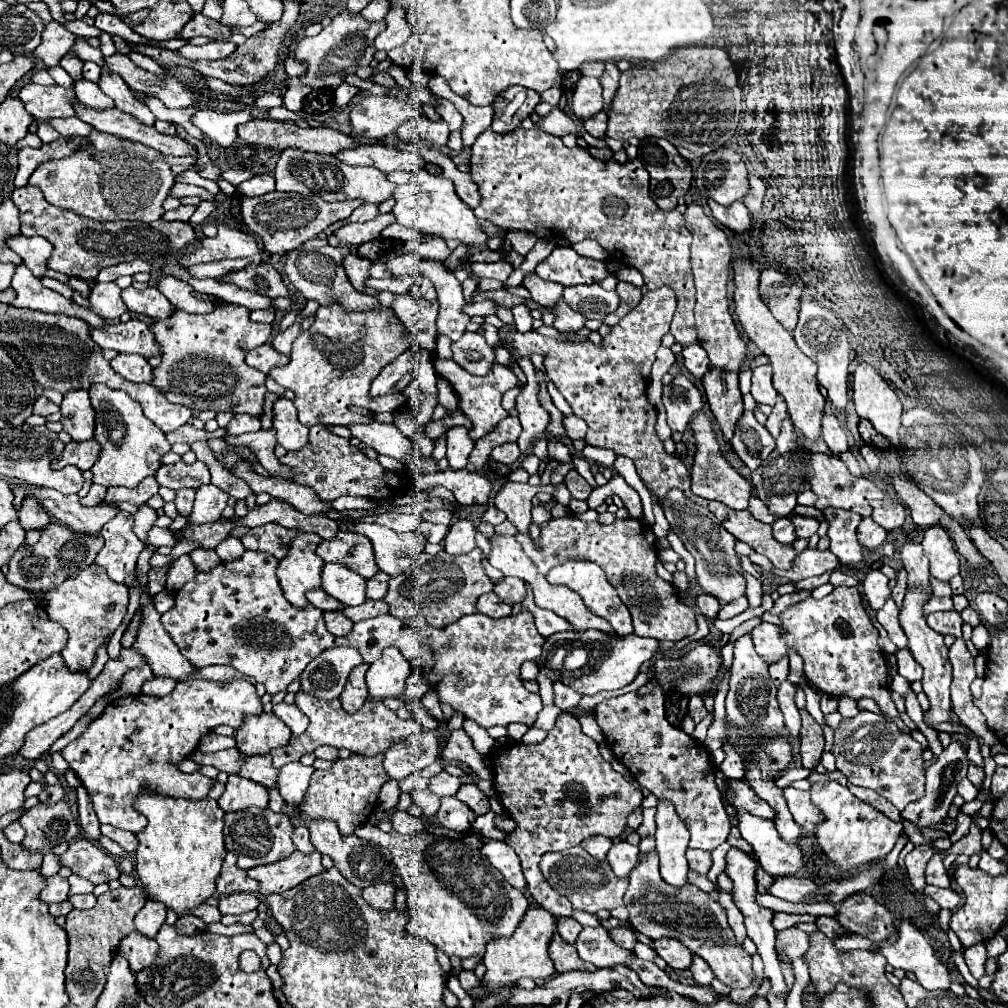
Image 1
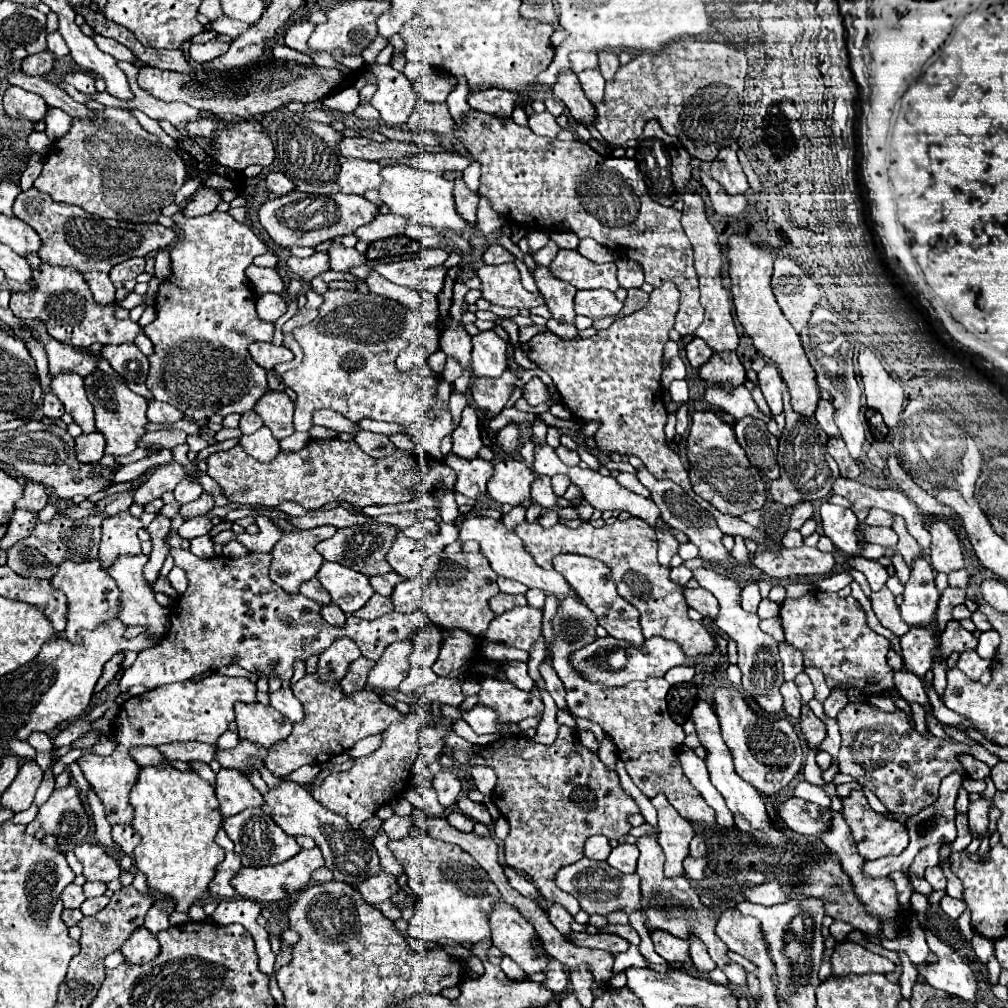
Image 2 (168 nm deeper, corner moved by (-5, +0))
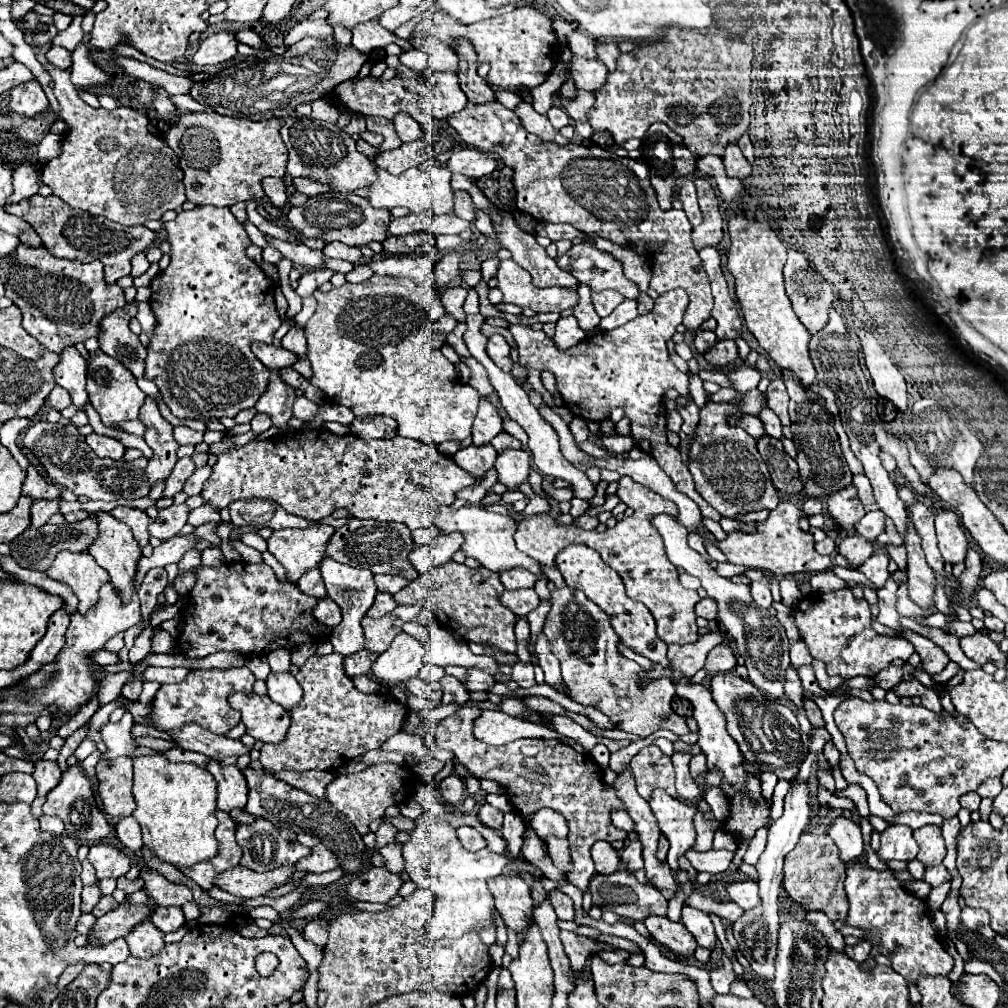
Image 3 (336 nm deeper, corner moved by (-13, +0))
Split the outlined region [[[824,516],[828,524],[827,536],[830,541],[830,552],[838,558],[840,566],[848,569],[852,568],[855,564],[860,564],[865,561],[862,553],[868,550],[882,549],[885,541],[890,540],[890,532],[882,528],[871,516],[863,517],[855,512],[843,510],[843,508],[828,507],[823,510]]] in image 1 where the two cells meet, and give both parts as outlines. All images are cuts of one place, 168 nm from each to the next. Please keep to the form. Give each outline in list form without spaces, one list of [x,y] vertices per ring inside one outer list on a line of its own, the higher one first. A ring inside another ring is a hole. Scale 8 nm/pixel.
[[[833,507],[826,508],[823,513],[828,524],[829,550],[838,558],[840,566],[850,569],[864,562],[862,553],[865,554],[865,551],[857,539],[857,528],[863,516]]]
[[[871,516],[862,517],[857,528],[858,543],[864,551],[882,549],[885,541],[890,540],[890,532],[882,528]]]

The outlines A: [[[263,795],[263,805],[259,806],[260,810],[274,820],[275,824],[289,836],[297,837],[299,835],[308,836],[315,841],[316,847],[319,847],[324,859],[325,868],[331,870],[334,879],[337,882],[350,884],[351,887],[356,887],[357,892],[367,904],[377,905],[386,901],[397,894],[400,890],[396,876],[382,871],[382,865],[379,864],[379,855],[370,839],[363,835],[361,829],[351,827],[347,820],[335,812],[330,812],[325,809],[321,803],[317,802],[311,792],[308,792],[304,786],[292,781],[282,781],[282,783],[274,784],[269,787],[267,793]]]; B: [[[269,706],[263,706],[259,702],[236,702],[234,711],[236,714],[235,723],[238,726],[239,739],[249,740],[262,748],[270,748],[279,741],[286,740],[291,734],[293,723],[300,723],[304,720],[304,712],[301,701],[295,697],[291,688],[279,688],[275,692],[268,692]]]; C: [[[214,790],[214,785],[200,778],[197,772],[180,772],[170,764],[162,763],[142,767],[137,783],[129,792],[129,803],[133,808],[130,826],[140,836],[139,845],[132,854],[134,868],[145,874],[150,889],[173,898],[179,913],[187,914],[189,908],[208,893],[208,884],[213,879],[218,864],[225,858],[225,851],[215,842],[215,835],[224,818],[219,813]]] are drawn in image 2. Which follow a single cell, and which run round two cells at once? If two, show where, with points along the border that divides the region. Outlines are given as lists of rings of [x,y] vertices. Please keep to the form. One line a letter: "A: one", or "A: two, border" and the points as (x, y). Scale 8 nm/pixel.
A: two, border (382, 871), (378, 871), (363, 879), (355, 886)
B: two, border (269, 705), (280, 711), (292, 723)
C: one

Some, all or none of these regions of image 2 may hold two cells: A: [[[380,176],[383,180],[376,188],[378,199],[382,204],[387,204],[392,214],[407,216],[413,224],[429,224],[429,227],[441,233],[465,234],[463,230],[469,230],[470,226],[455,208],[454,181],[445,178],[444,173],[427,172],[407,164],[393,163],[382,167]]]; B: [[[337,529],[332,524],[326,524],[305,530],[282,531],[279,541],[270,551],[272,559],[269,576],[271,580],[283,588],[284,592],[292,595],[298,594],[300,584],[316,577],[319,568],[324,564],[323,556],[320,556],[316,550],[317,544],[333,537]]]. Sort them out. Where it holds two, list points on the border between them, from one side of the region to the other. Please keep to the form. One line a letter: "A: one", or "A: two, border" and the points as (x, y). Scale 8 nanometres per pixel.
A: one
B: one

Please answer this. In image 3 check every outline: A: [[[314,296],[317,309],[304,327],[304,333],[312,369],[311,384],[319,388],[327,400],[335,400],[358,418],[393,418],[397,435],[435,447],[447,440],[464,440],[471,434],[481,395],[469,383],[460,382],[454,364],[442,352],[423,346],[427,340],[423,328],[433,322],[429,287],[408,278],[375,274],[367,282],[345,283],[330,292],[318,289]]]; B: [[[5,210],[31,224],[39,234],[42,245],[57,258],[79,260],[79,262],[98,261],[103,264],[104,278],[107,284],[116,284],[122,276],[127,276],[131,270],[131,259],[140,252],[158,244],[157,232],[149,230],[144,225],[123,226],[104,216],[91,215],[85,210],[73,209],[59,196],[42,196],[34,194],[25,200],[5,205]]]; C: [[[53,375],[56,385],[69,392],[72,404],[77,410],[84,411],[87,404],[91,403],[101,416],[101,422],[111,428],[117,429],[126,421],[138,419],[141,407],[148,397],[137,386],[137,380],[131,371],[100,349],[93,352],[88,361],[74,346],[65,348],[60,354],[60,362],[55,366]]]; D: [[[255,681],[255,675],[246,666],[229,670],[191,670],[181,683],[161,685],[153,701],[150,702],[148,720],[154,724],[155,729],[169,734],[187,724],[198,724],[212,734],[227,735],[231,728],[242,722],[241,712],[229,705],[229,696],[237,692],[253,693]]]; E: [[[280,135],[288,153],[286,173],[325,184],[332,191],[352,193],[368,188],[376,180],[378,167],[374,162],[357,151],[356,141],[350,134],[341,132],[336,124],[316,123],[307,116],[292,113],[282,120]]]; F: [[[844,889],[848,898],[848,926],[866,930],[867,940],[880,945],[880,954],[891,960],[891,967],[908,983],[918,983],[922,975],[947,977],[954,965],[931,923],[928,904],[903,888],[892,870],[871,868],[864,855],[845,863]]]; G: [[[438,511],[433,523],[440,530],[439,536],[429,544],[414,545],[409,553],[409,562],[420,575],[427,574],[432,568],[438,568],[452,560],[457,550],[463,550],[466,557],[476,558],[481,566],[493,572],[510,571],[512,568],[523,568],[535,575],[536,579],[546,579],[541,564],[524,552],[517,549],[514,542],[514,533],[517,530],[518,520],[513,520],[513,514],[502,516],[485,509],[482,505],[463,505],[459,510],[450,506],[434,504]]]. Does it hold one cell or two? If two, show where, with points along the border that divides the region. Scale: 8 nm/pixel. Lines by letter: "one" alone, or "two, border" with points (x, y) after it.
A: one
B: one
C: two, border (88, 361), (85, 388), (90, 402)
D: one
E: one
F: one
G: two, border (440, 533), (457, 530), (463, 538), (460, 548)

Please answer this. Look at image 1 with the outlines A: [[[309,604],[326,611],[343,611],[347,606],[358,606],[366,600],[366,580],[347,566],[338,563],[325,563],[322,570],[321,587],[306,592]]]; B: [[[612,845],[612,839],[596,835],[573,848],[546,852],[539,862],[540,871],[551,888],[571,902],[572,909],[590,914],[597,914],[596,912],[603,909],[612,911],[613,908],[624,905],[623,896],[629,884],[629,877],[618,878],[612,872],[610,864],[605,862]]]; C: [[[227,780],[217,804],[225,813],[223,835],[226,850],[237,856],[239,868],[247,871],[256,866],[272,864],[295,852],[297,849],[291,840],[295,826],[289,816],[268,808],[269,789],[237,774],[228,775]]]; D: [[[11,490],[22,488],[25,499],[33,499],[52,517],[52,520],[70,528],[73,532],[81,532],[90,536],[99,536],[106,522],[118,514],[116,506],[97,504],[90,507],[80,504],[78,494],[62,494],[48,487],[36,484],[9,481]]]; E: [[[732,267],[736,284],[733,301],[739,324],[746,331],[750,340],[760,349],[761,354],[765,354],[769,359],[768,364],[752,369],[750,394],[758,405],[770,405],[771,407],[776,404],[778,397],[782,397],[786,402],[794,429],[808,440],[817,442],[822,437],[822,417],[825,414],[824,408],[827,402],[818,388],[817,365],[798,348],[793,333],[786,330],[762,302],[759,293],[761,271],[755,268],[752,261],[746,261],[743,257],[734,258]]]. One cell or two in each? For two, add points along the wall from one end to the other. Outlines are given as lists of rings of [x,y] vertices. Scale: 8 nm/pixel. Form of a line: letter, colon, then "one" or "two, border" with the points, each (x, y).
A: two, border (321, 586), (328, 594), (345, 606)
B: two, border (578, 845), (581, 845), (594, 857), (604, 861)
C: two, border (267, 808), (251, 805), (225, 813)
D: one
E: two, border (769, 363), (772, 368), (772, 384), (779, 396)

